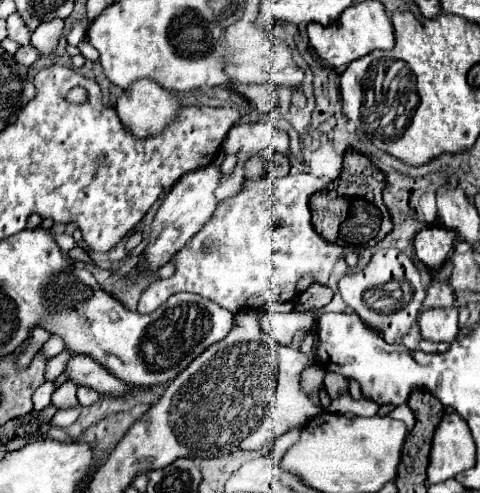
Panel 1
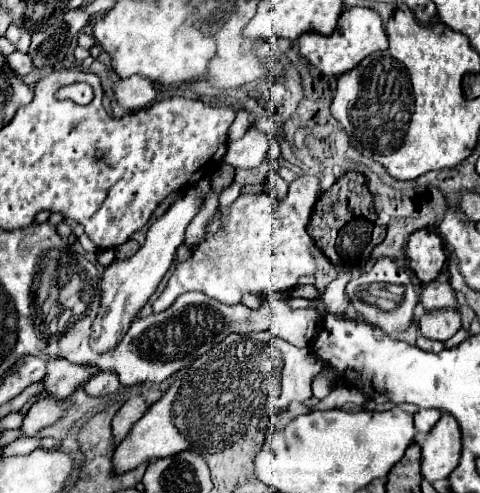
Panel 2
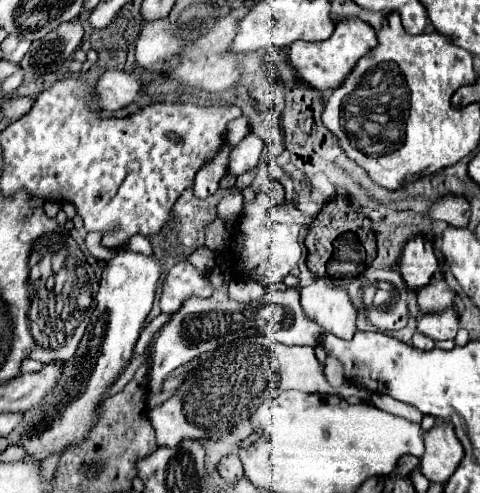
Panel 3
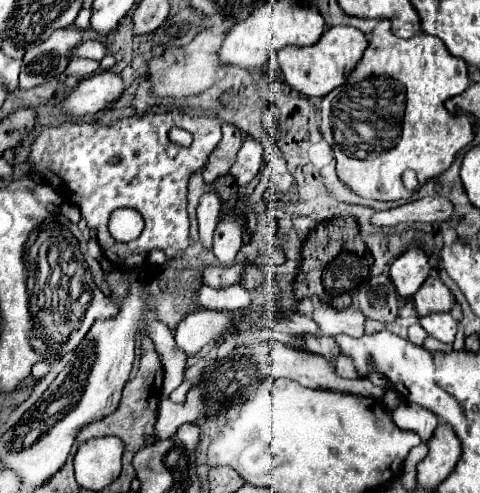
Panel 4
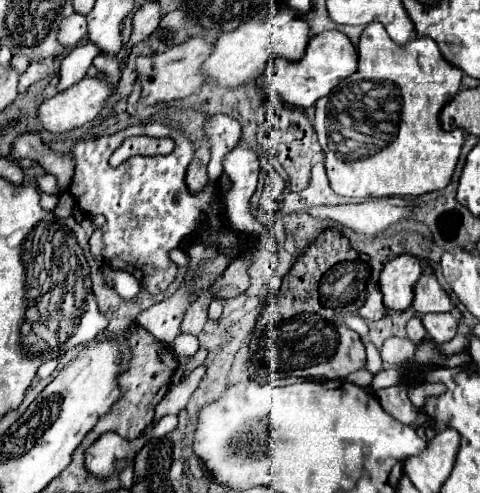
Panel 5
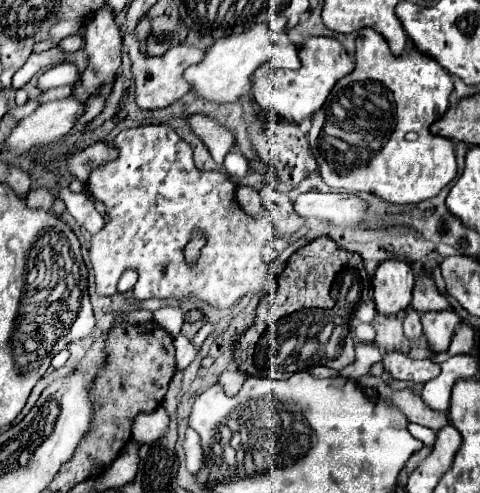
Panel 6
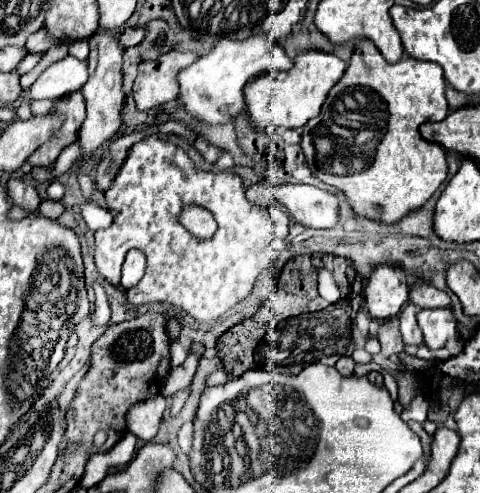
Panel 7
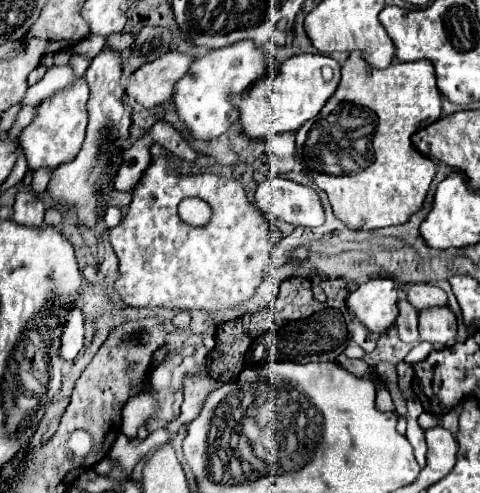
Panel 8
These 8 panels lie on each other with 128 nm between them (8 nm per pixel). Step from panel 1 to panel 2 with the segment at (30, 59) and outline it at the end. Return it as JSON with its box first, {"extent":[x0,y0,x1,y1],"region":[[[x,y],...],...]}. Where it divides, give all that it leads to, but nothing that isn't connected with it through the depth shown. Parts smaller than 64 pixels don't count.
{"extent":[8,52,32,76],"region":[[[14,52],[8,56],[8,64],[12,64],[12,70],[18,74],[18,76],[26,76],[28,72],[32,72],[32,60],[28,54],[22,54],[22,52]]]}

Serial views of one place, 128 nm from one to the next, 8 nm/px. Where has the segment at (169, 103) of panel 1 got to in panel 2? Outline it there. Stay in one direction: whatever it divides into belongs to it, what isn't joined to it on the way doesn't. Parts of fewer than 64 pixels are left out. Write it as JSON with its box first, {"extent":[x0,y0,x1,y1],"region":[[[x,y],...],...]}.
{"extent":[114,74,156,110],"region":[[[136,74],[126,80],[118,80],[114,86],[114,96],[122,108],[142,110],[156,100],[156,88],[144,76]]]}

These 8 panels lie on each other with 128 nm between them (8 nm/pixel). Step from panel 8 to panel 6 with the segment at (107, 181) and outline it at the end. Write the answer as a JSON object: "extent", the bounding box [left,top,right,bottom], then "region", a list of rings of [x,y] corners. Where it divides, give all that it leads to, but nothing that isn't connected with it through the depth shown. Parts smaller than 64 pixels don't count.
{"extent":[82,6,122,94],"region":[[[110,6],[98,8],[88,20],[84,48],[88,52],[88,70],[82,76],[84,88],[92,94],[98,92],[100,84],[112,82],[122,62],[122,36],[116,24],[116,14]]]}

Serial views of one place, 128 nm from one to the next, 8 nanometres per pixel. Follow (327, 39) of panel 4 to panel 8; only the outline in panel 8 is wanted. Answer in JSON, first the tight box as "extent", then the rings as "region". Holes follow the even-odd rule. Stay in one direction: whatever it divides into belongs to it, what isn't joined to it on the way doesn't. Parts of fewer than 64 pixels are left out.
{"extent":[236,54,340,138],"region":[[[298,54],[298,56],[288,58],[276,72],[256,80],[256,86],[252,84],[246,92],[236,96],[236,108],[240,112],[240,122],[242,122],[244,134],[250,136],[250,138],[268,138],[268,136],[274,136],[278,132],[296,132],[306,120],[314,118],[322,110],[326,100],[336,90],[338,82],[340,82],[340,64],[330,56],[324,56],[324,54]],[[327,68],[333,73],[332,80],[326,80]]]}

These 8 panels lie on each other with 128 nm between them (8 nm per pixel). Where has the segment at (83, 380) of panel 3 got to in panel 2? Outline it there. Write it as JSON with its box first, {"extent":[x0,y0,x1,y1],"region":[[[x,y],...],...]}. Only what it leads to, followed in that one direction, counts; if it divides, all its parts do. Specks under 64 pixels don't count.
{"extent":[92,186,206,352],"region":[[[190,186],[178,194],[174,204],[152,222],[152,226],[146,232],[146,242],[140,246],[140,250],[130,258],[116,258],[102,276],[102,308],[94,320],[94,332],[92,332],[92,350],[96,352],[108,352],[112,350],[124,332],[128,332],[128,324],[136,318],[140,308],[148,302],[148,298],[154,294],[156,286],[160,284],[162,276],[170,268],[176,256],[176,248],[184,244],[184,234],[192,218],[200,212],[206,196],[198,192],[196,186]]]}

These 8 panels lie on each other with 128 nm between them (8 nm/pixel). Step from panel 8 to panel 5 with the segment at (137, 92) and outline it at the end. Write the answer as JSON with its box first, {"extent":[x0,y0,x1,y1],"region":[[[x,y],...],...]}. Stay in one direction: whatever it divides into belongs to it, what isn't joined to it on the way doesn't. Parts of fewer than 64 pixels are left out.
{"extent":[136,36,214,106],"region":[[[198,36],[198,38],[188,38],[186,42],[172,46],[166,52],[152,54],[152,56],[138,56],[136,68],[138,68],[138,80],[142,84],[142,100],[152,106],[158,102],[180,100],[198,92],[200,86],[204,84],[204,74],[200,68],[204,60],[212,54],[212,50],[214,50],[214,44]]]}

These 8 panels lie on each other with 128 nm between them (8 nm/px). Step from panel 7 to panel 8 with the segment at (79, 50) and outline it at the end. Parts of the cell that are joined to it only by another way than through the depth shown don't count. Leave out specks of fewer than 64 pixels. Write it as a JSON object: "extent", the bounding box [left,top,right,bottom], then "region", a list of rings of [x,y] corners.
{"extent":[69,52,90,77],"region":[[[74,52],[70,58],[69,64],[73,67],[76,76],[83,77],[90,65],[90,61],[84,54],[76,54],[76,52]]]}

